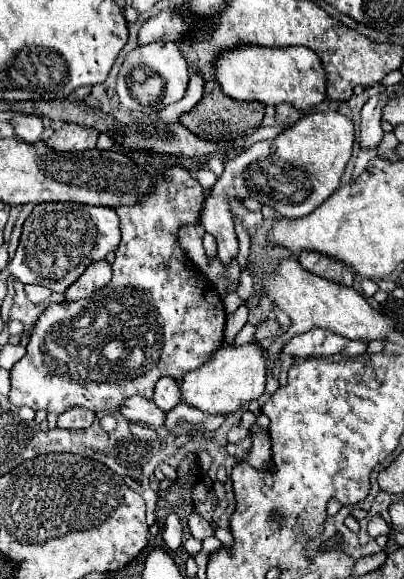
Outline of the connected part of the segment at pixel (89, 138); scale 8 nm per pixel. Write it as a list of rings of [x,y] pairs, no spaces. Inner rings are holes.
[[[65,124],[47,140],[47,146],[61,152],[81,152],[81,150],[95,148],[97,136],[99,132],[95,128],[85,128],[79,124]]]

